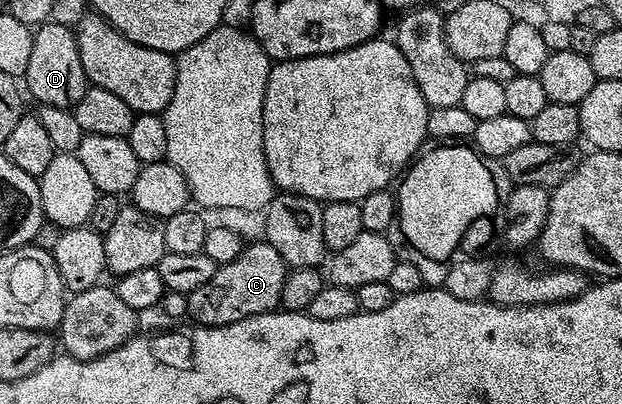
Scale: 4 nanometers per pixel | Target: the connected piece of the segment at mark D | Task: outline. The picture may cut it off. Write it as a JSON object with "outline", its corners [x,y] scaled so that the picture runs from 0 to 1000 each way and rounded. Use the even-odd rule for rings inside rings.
{"outline":[[[82,47],[55,72],[51,136],[45,146],[45,176],[39,183],[39,210],[63,262],[114,267],[135,235],[141,215],[135,156],[129,156],[125,84],[117,69],[98,62],[92,47]]]}

